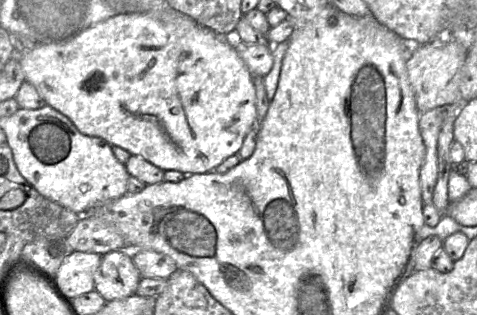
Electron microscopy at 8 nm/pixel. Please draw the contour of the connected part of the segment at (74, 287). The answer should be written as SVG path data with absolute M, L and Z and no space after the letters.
M74 251L56 272L56 281L61 291L72 299L95 289L94 273L101 263L96 253Z

